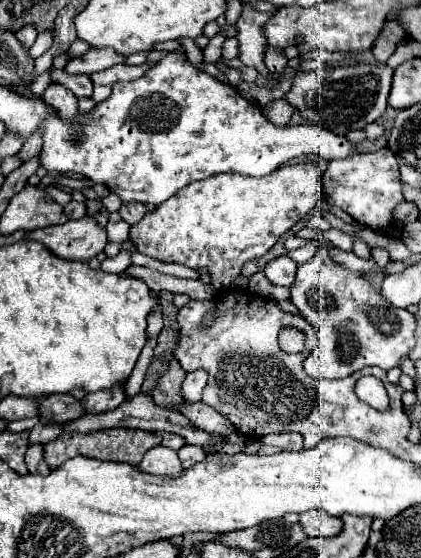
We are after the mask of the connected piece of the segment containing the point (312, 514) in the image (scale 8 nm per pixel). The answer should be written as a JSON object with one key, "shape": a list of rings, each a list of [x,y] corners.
{"shape":[[[306,511],[300,515],[300,523],[304,525],[304,531],[308,537],[336,537],[342,531],[342,519],[326,515],[324,511]]]}

